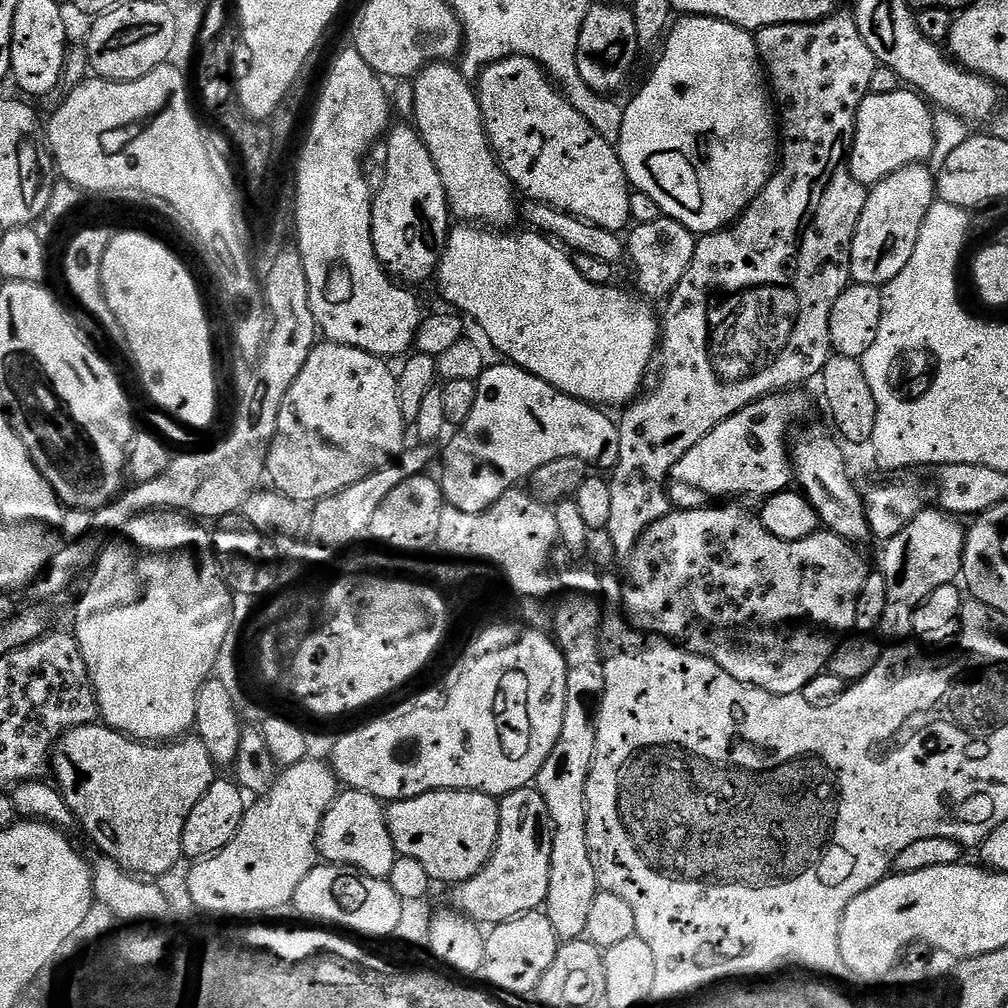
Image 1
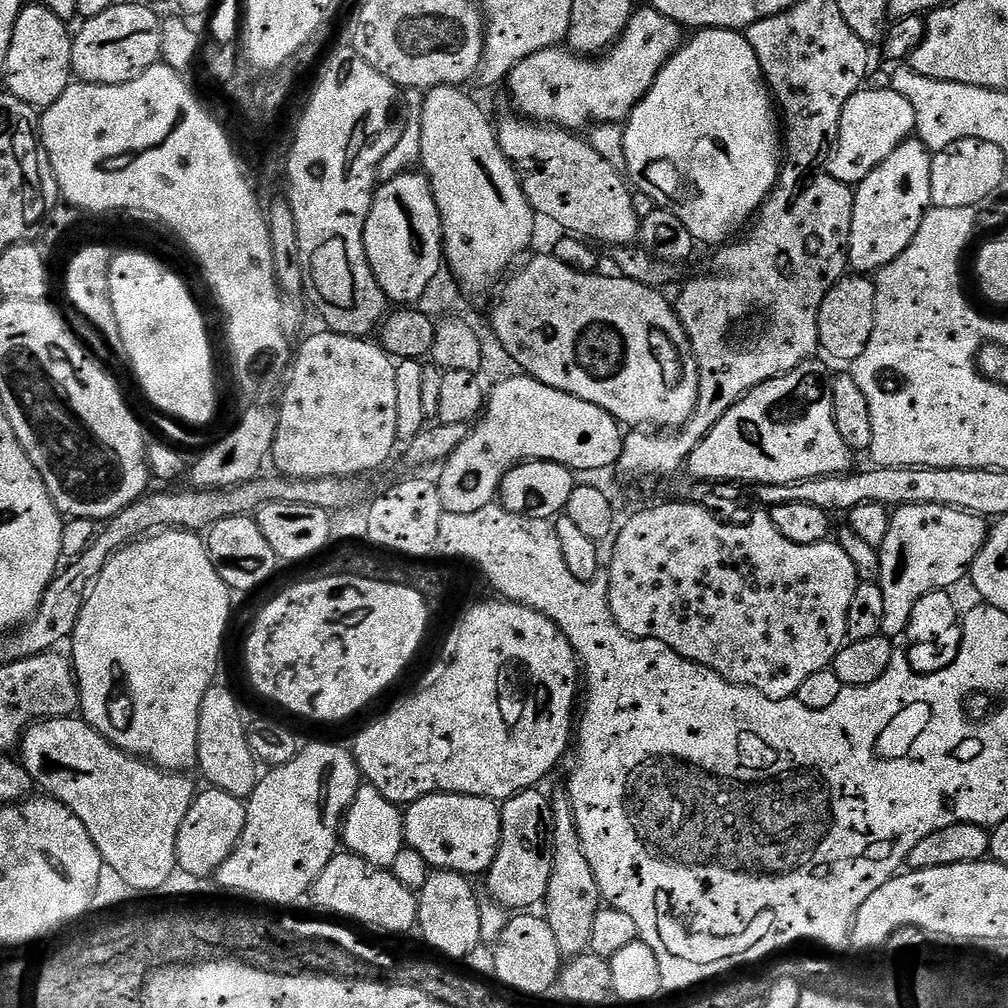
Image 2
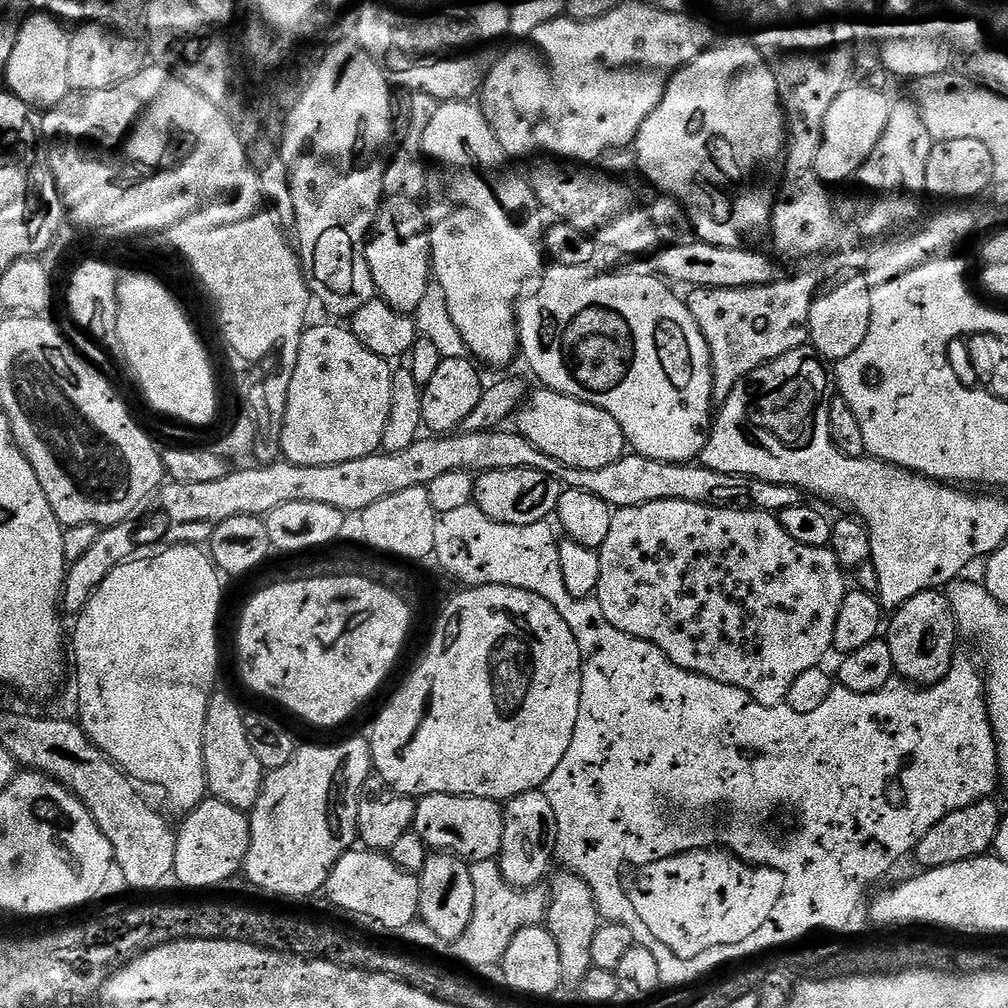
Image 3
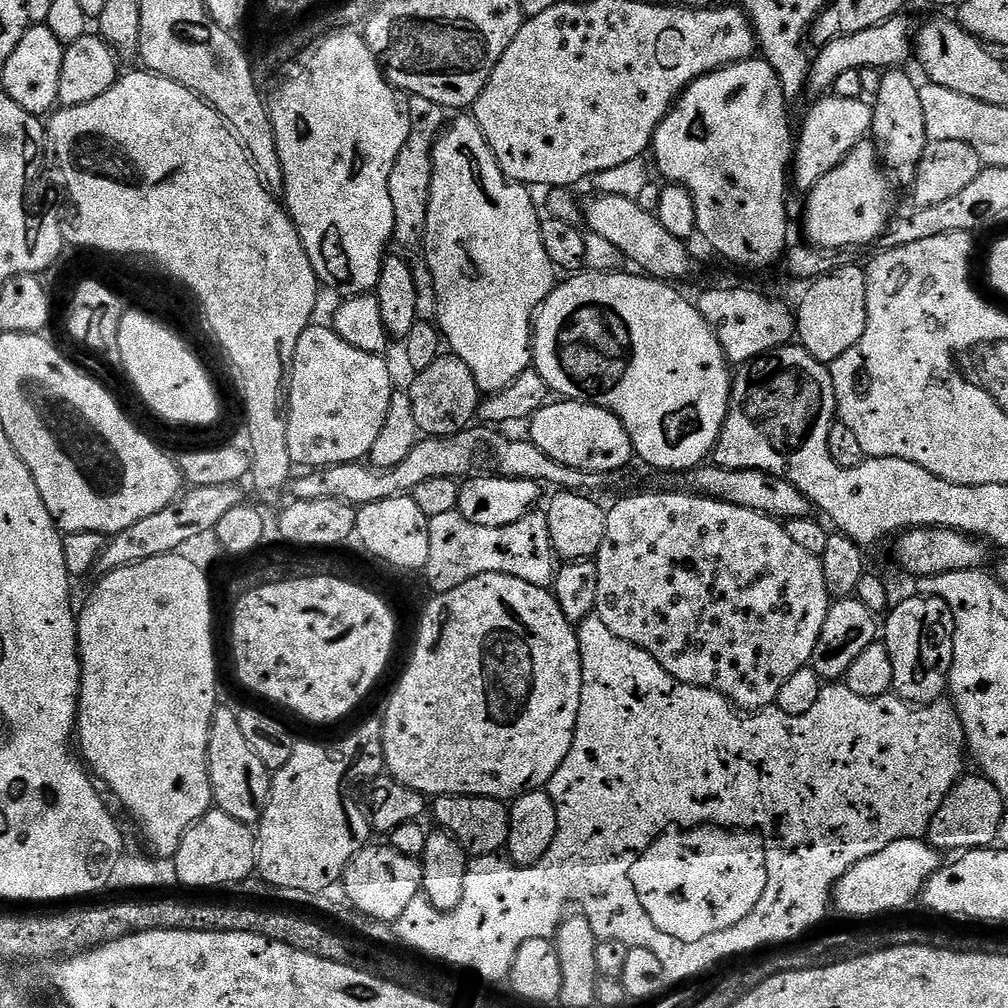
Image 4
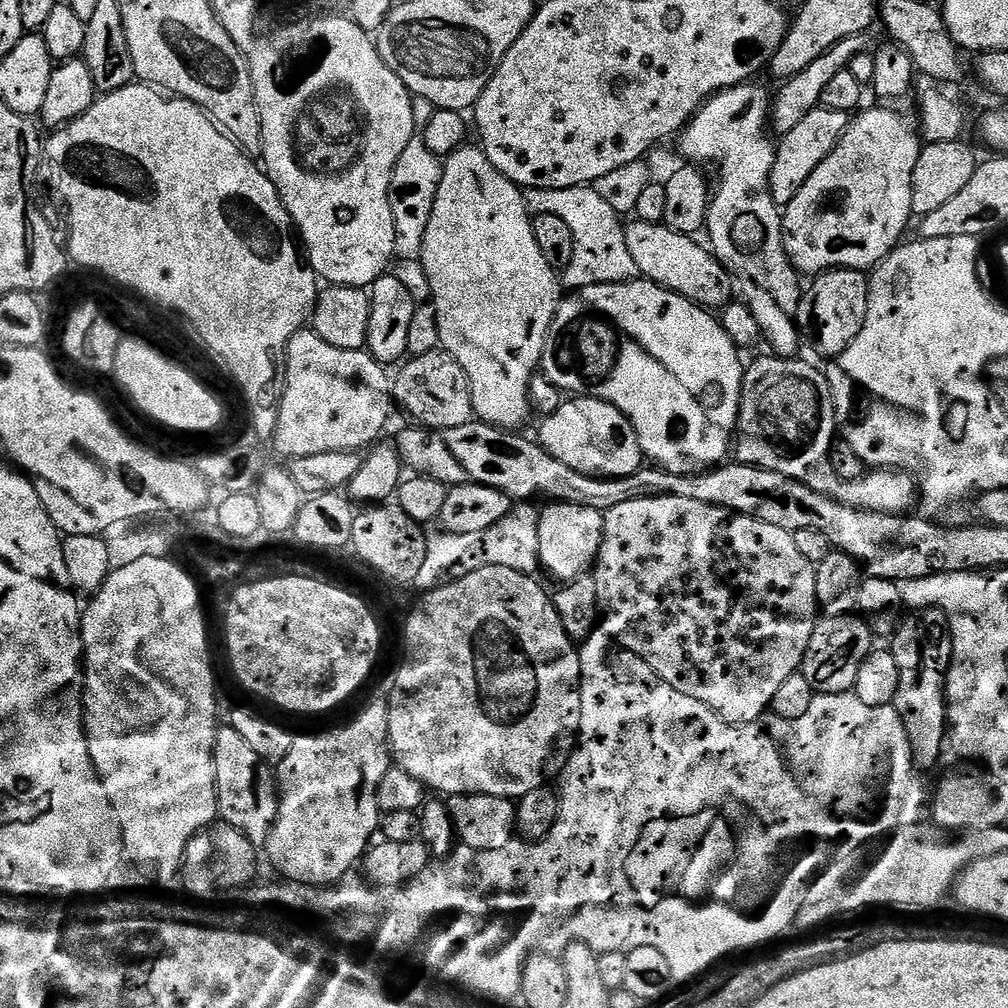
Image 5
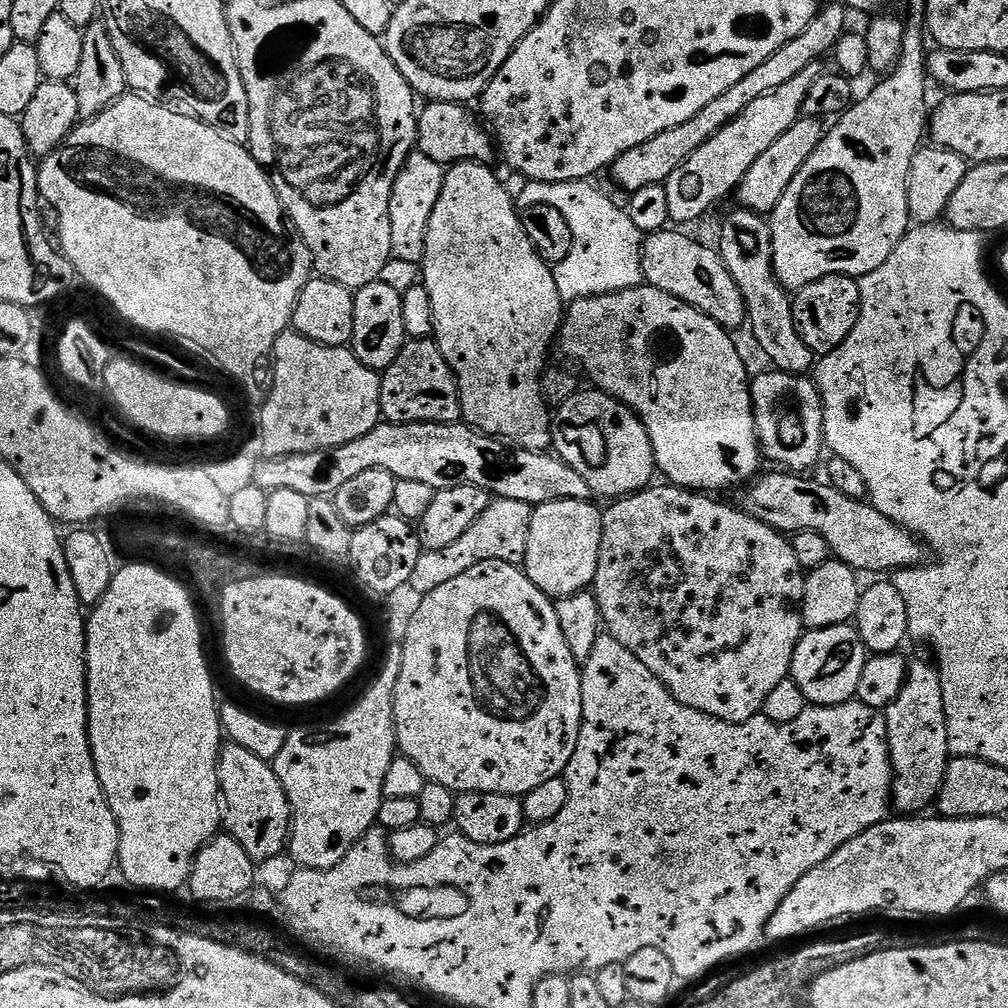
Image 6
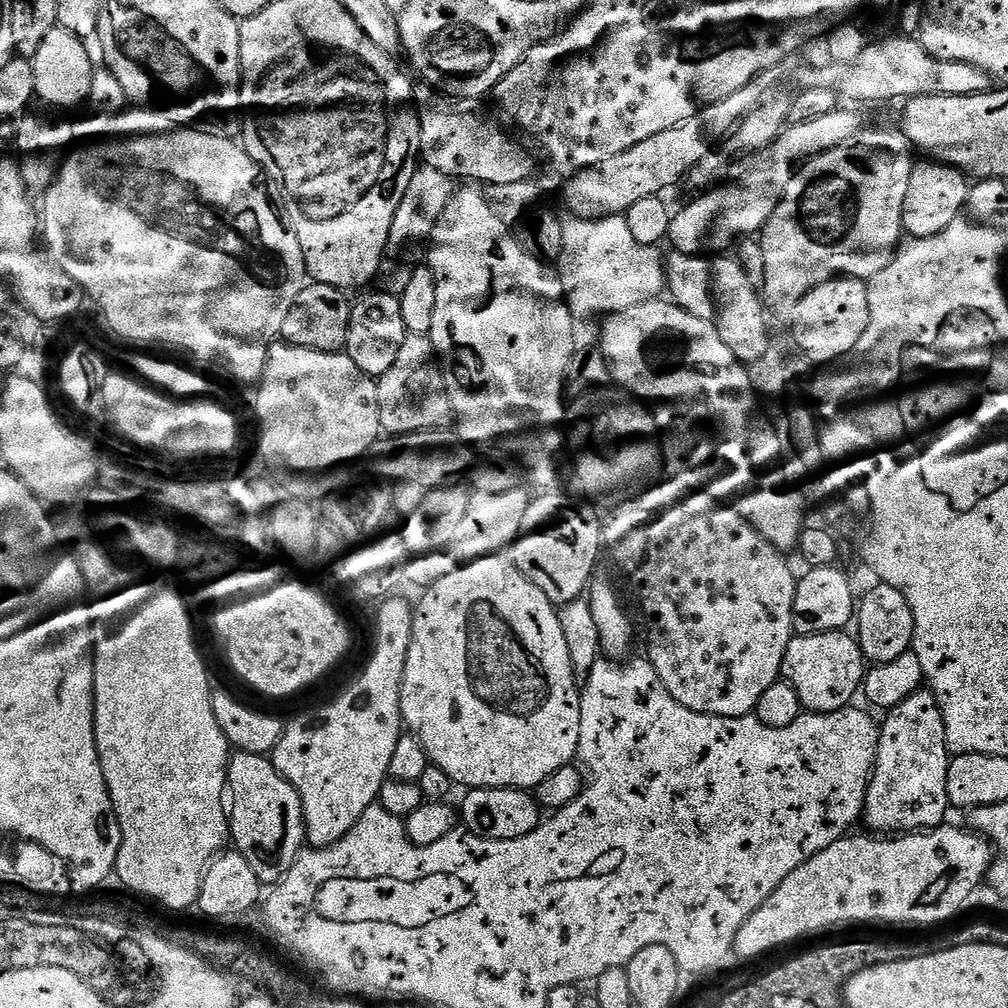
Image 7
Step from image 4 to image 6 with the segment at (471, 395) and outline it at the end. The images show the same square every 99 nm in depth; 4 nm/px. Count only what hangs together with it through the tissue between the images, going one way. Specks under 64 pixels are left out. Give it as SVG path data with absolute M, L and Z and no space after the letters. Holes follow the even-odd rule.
M409 339L398 358L384 369L380 381L380 410L389 424L461 423L460 387L435 339Z

